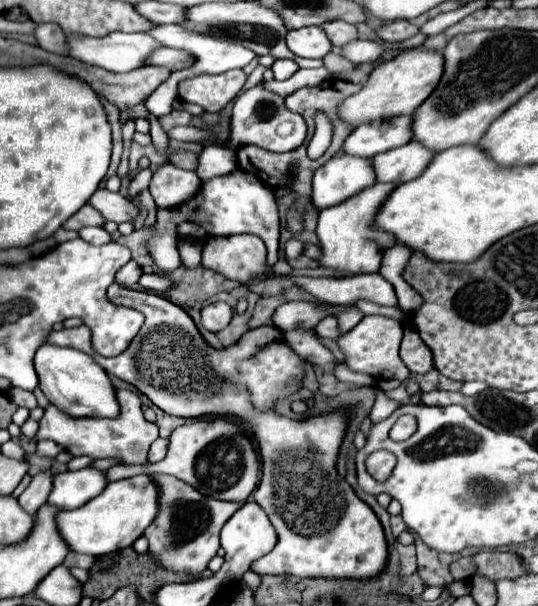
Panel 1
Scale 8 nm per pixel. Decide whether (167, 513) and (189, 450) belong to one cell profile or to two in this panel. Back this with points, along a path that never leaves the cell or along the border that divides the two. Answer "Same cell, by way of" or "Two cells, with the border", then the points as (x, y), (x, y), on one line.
Two cells, with the border (148, 474), (164, 473), (172, 475), (195, 488), (205, 497), (210, 497), (212, 500), (233, 502), (242, 506)

